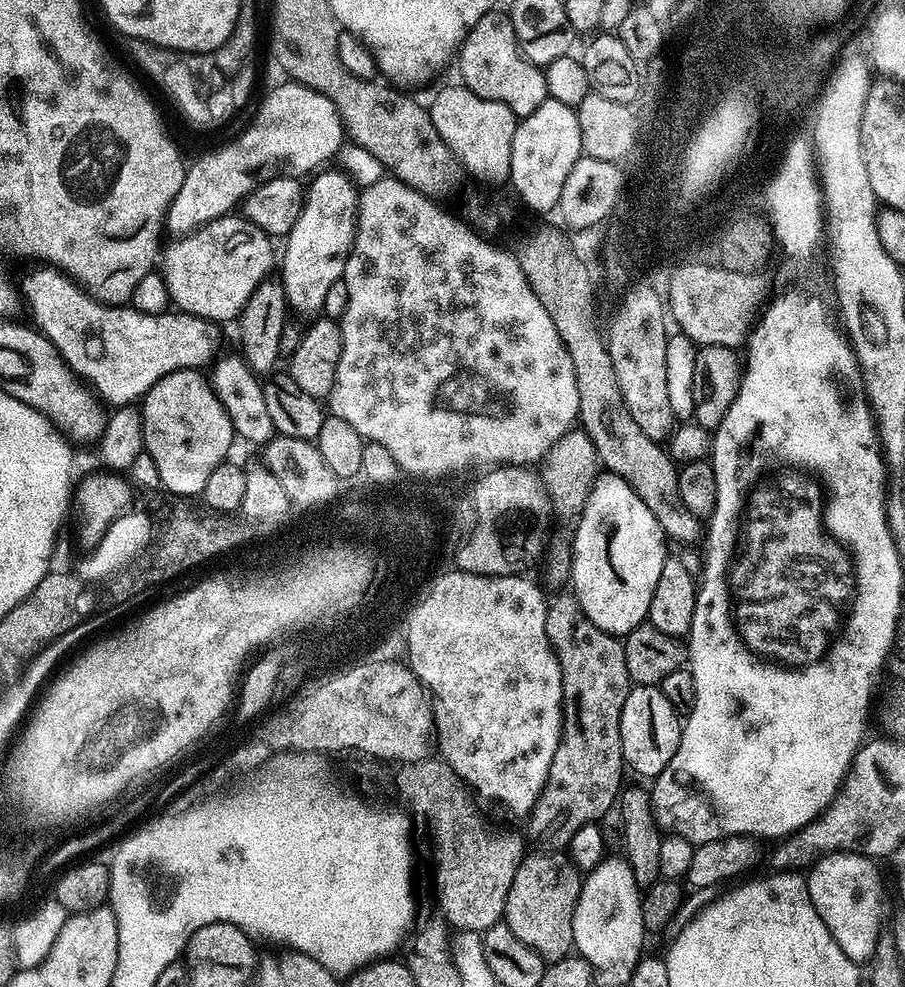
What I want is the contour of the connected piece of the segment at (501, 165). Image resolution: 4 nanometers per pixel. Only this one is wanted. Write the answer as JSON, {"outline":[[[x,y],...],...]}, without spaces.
{"outline":[[[455,82],[444,88],[430,103],[432,121],[446,146],[456,155],[456,161],[469,177],[477,176],[488,184],[500,184],[510,177],[510,146],[518,118],[510,106],[478,98],[463,83]]]}

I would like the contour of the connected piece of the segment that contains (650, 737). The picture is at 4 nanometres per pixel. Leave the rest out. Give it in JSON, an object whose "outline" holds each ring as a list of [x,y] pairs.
{"outline":[[[637,684],[628,691],[626,706],[622,706],[622,754],[624,763],[640,776],[655,778],[674,758],[680,745],[682,716],[666,698],[666,694],[654,684]]]}

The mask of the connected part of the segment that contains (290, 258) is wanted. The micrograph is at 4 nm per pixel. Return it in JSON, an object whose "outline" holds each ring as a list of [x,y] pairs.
{"outline":[[[320,170],[311,177],[312,185],[307,185],[304,193],[304,209],[298,214],[298,222],[294,222],[292,229],[288,231],[284,244],[284,265],[278,273],[279,279],[284,285],[284,293],[288,299],[288,307],[293,313],[300,316],[315,317],[323,313],[326,294],[330,286],[338,282],[344,275],[344,267],[348,261],[348,255],[352,249],[353,234],[356,232],[356,202],[358,190],[343,173]]]}

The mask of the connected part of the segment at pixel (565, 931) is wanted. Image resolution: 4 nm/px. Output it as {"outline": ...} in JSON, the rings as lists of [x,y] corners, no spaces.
{"outline":[[[544,850],[541,853],[541,856],[525,855],[518,874],[514,874],[510,894],[506,894],[503,923],[508,924],[516,937],[526,942],[526,946],[530,946],[530,950],[537,952],[545,962],[555,962],[573,951],[572,919],[582,873],[572,865],[567,855],[559,851]]]}

